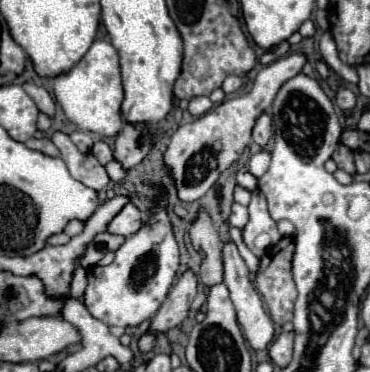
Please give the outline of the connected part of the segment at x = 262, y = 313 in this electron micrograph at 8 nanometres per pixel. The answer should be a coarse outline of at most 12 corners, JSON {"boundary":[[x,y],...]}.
{"boundary":[[234,243],[224,245],[224,283],[254,351],[274,341],[274,323]]}

